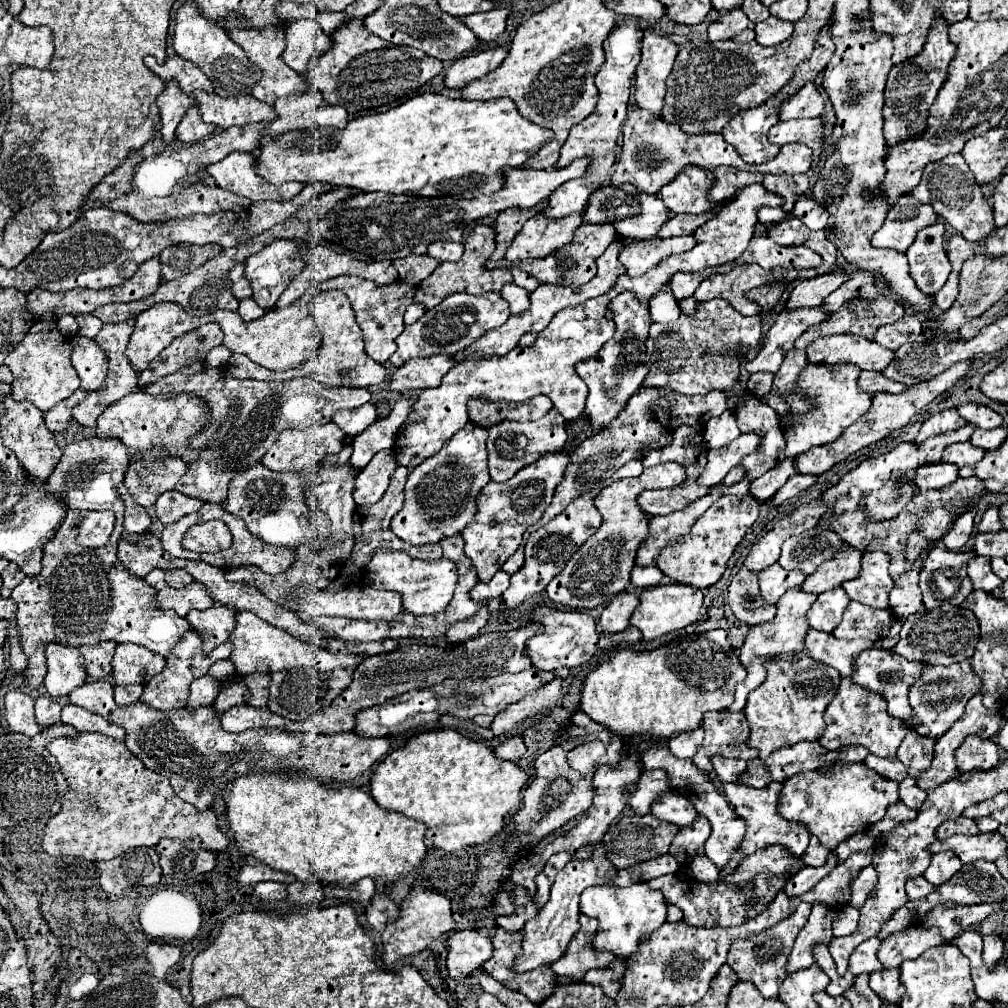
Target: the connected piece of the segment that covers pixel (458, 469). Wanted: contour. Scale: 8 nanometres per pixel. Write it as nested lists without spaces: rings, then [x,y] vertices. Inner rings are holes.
[[[468,422],[458,430],[438,454],[426,458],[418,464],[404,488],[404,506],[392,518],[392,532],[414,546],[436,544],[442,538],[460,534],[476,516],[478,494],[490,482],[488,464],[486,464],[486,438],[488,430]]]

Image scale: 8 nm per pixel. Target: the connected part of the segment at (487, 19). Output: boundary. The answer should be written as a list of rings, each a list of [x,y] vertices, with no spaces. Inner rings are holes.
[[[512,4],[508,6],[500,6],[494,8],[490,12],[480,12],[480,14],[472,14],[462,18],[464,24],[470,26],[470,30],[482,40],[482,42],[494,42],[496,38],[500,38],[506,30],[506,22],[510,12],[514,10]]]

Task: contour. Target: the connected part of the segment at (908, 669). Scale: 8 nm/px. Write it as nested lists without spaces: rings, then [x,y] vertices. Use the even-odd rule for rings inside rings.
[[[870,648],[870,650],[864,650],[856,662],[854,662],[854,674],[852,674],[852,680],[872,692],[878,692],[886,698],[888,702],[888,714],[894,716],[894,718],[900,718],[904,722],[910,722],[914,718],[914,712],[908,704],[908,692],[910,688],[916,684],[916,680],[920,678],[922,670],[926,668],[924,662],[910,662],[906,658],[900,658],[884,648]]]

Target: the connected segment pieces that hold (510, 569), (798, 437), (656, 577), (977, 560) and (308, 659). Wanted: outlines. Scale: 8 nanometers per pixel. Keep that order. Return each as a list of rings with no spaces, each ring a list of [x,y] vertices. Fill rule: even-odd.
[[[516,550],[516,554],[512,554],[512,556],[506,560],[506,564],[502,566],[502,570],[508,572],[508,574],[514,574],[514,572],[522,566],[522,562],[524,562],[524,552]]]
[[[810,364],[800,374],[798,388],[804,390],[808,396],[816,398],[816,410],[796,422],[782,422],[786,448],[780,452],[780,460],[808,452],[814,446],[834,442],[844,432],[844,428],[854,424],[862,414],[868,412],[868,406],[872,404],[872,394],[864,392],[858,386],[858,374],[860,374],[860,366],[852,366],[852,364],[840,364],[834,368],[828,368],[824,364],[820,366]]]
[[[634,566],[632,570],[632,584],[636,588],[652,588],[652,586],[658,586],[660,580],[664,578],[664,574],[656,568],[656,566],[646,566],[646,568],[638,568]]]
[[[974,556],[968,562],[968,576],[974,584],[974,590],[992,592],[994,588],[998,588],[1002,584],[1002,578],[998,578],[990,570],[990,558],[984,558],[984,556]]]
[[[238,612],[236,628],[230,634],[230,640],[234,644],[230,660],[234,662],[240,676],[248,676],[248,674],[254,674],[254,672],[272,674],[272,672],[296,668],[296,666],[314,668],[314,670],[320,670],[320,672],[330,672],[330,670],[336,670],[336,668],[356,668],[366,658],[362,654],[332,654],[324,648],[312,646],[312,644],[288,634],[286,630],[270,626],[268,622],[260,620],[252,612]]]

